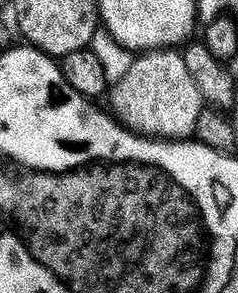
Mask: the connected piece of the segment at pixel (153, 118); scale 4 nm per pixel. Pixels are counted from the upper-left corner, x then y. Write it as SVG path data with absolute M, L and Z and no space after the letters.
M176 49L150 50L134 57L121 79L111 86L113 110L118 122L135 134L162 140L185 140L197 129L203 96L187 72L184 57Z

